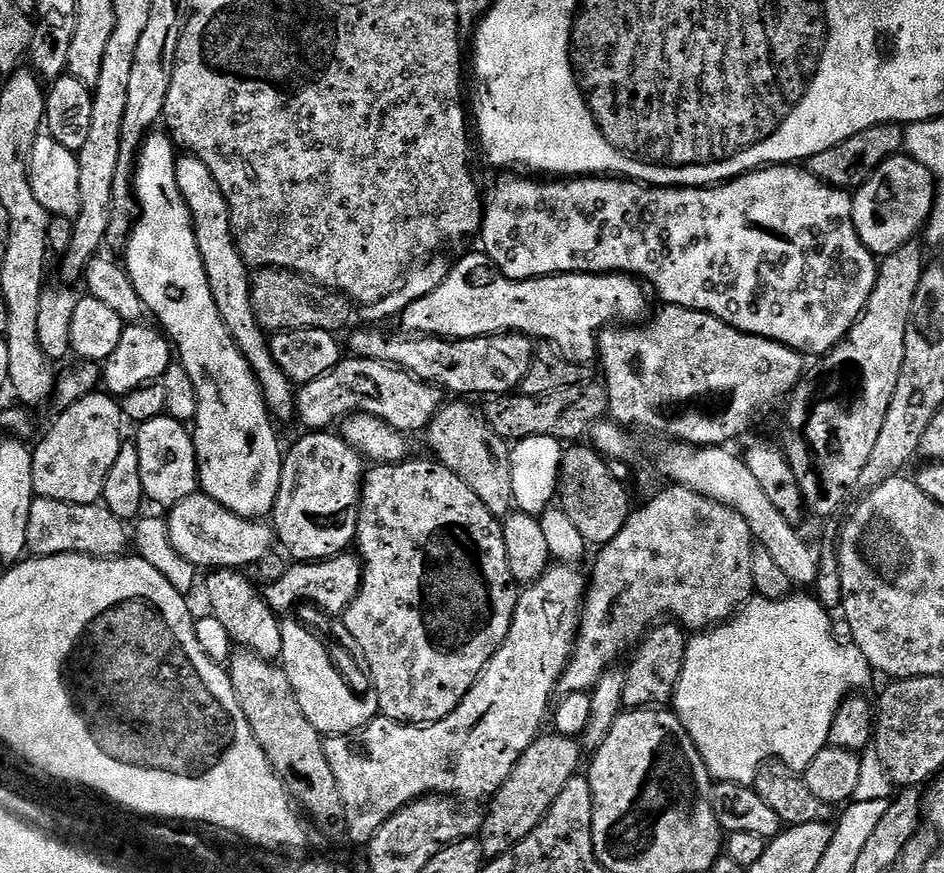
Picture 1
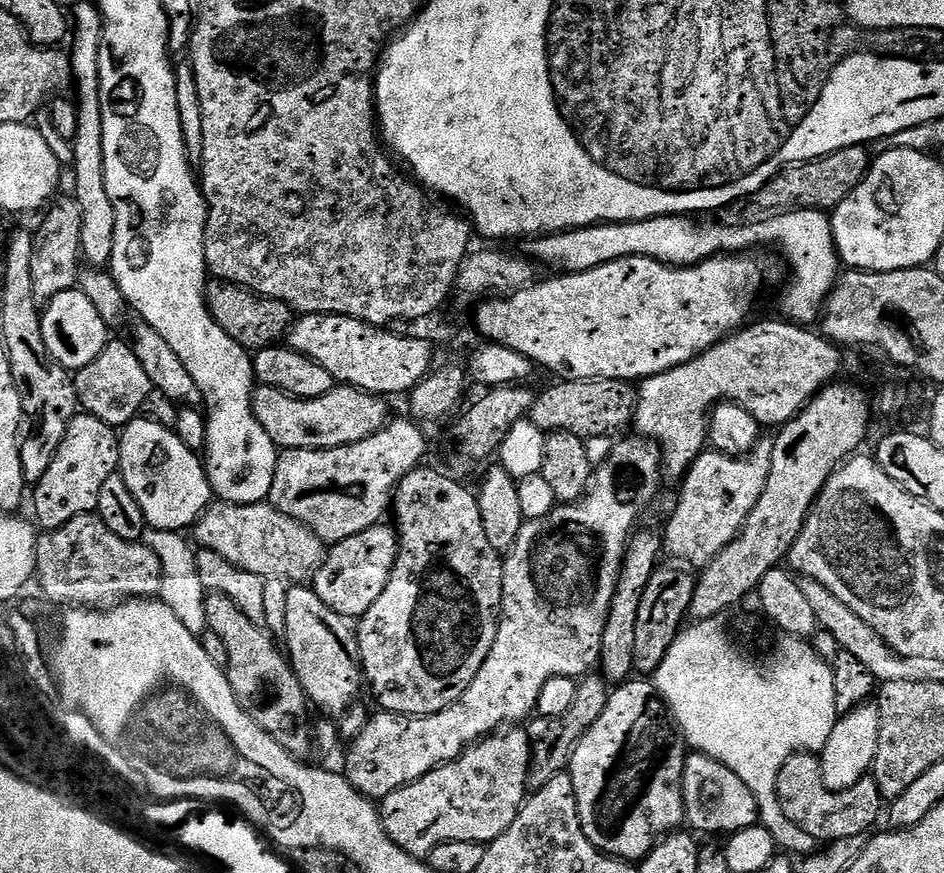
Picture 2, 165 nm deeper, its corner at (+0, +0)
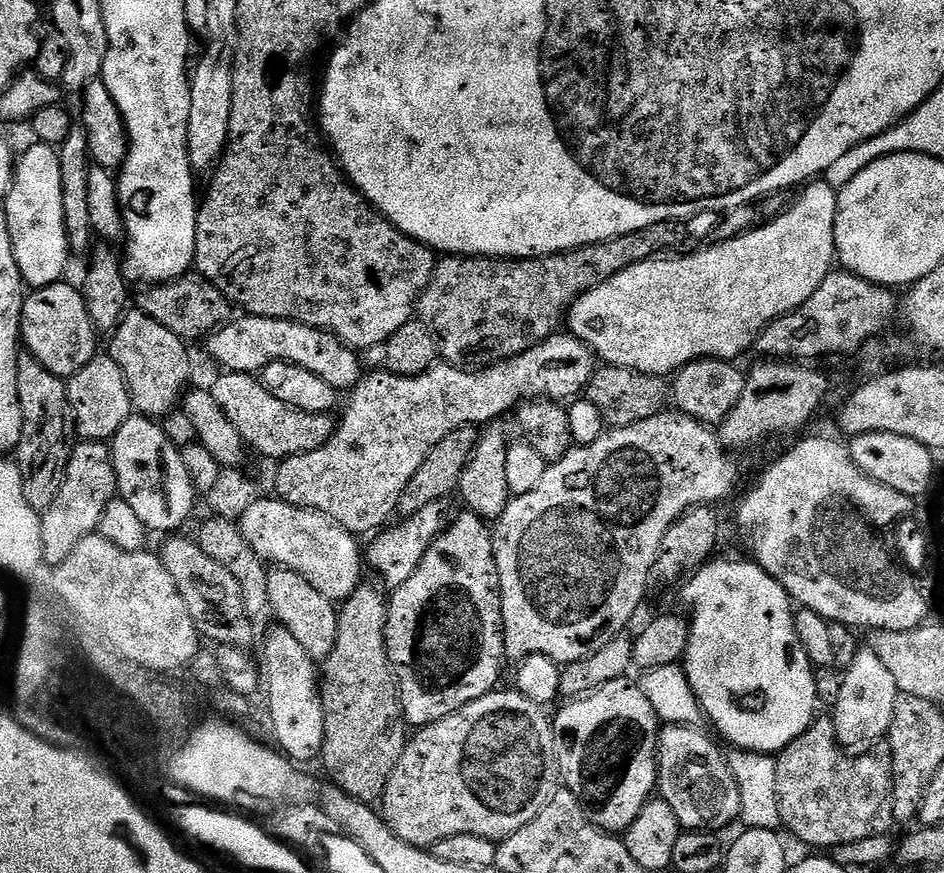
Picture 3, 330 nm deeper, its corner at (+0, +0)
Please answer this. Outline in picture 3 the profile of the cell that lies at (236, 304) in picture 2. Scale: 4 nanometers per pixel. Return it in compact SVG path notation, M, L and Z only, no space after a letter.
M199 274L179 276L176 280L167 280L165 284L153 284L143 289L140 297L135 297L134 304L154 322L162 322L166 330L174 330L185 342L193 342L227 324L234 316L234 305L208 279Z

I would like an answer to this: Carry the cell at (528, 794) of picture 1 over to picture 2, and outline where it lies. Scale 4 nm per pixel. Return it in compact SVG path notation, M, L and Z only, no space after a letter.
M588 674L577 683L574 706L570 706L570 710L566 710L566 714L562 714L558 718L537 715L527 721L526 731L532 741L530 784L533 789L546 786L546 782L550 782L550 778L554 778L571 765L576 744L586 734L586 730L590 730L590 726L594 726L594 722L598 722L598 718L602 718L602 710L606 710L609 695L608 681L599 674Z

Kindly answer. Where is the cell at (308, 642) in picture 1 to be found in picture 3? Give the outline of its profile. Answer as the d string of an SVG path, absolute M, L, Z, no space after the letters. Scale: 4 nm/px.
M273 567L268 573L266 587L270 590L268 606L271 615L276 615L275 623L294 634L295 640L312 660L315 662L327 660L338 638L337 605L322 598L322 594L318 594L318 590L314 590L314 586L310 586L310 582L302 578L302 574L294 574L294 570L289 568Z

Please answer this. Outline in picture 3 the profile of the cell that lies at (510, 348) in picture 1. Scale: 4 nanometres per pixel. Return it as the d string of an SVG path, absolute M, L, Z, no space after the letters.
M240 314L211 333L206 343L209 354L221 364L221 369L230 372L259 374L266 366L281 360L318 374L322 382L330 382L338 390L351 390L362 379L360 360L356 357L359 355L353 349L347 348L332 332L323 332L302 322Z

